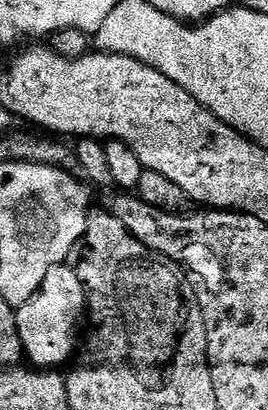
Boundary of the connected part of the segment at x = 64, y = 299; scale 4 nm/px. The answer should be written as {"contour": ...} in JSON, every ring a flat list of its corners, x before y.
{"contour":[[65,263,50,267,50,271,46,271,46,279,42,279,42,287,38,287,28,302,16,309,16,326,25,358,41,371,52,371,60,367,56,365,67,366,78,349,76,328,79,325,81,328,86,298,79,272,70,266]]}

